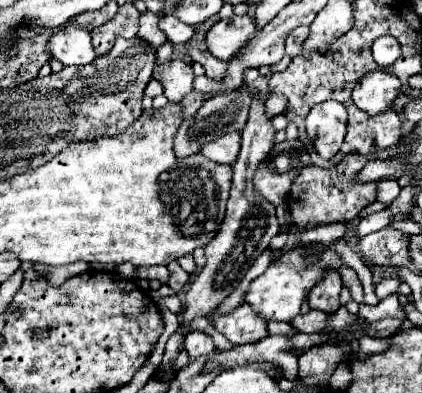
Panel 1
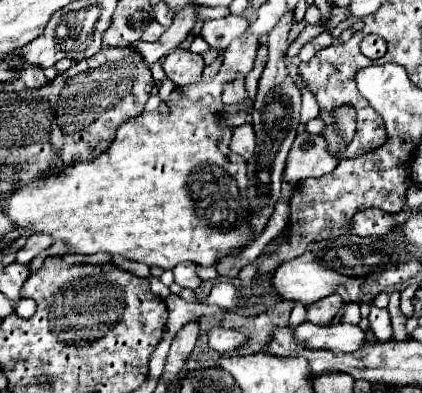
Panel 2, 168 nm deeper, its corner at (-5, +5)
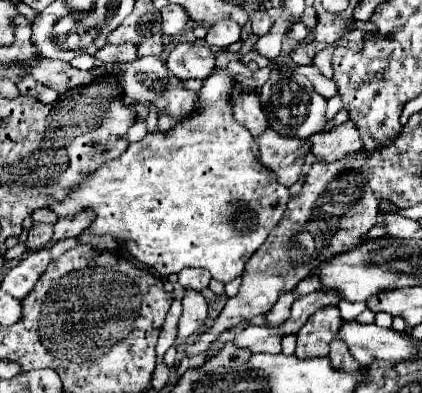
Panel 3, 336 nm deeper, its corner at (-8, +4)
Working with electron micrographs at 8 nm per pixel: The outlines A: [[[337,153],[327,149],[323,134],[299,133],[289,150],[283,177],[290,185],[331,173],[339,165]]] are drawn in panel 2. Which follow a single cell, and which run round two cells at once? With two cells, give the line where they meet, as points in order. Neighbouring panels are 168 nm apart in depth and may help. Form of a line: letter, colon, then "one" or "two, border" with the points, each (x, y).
A: one

